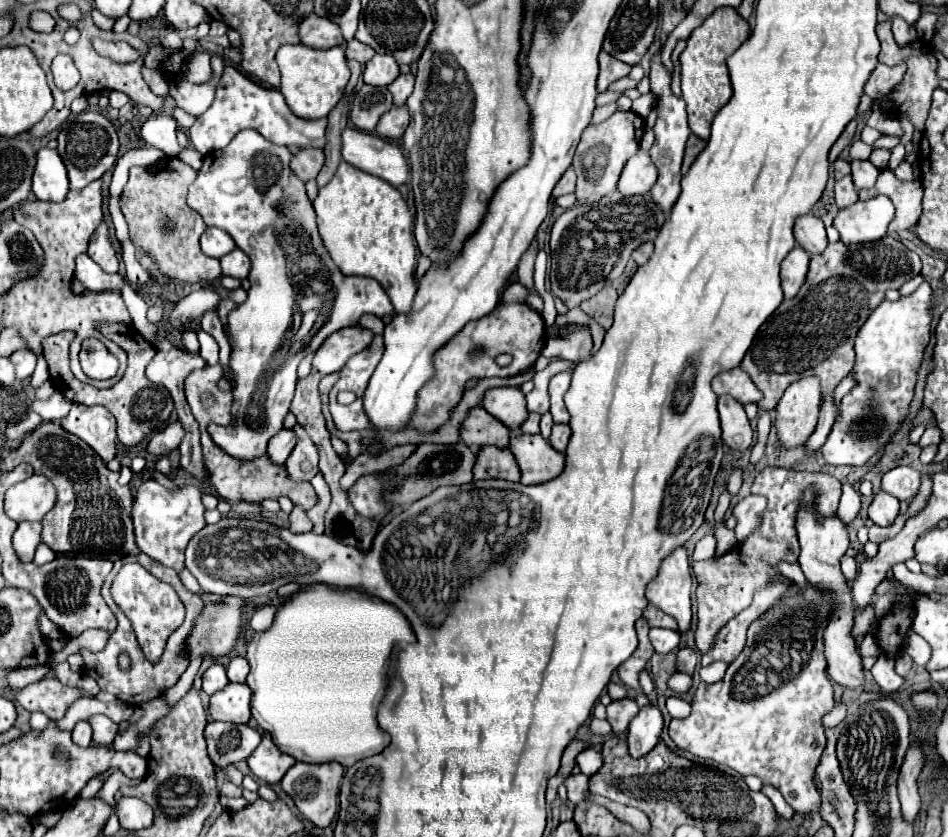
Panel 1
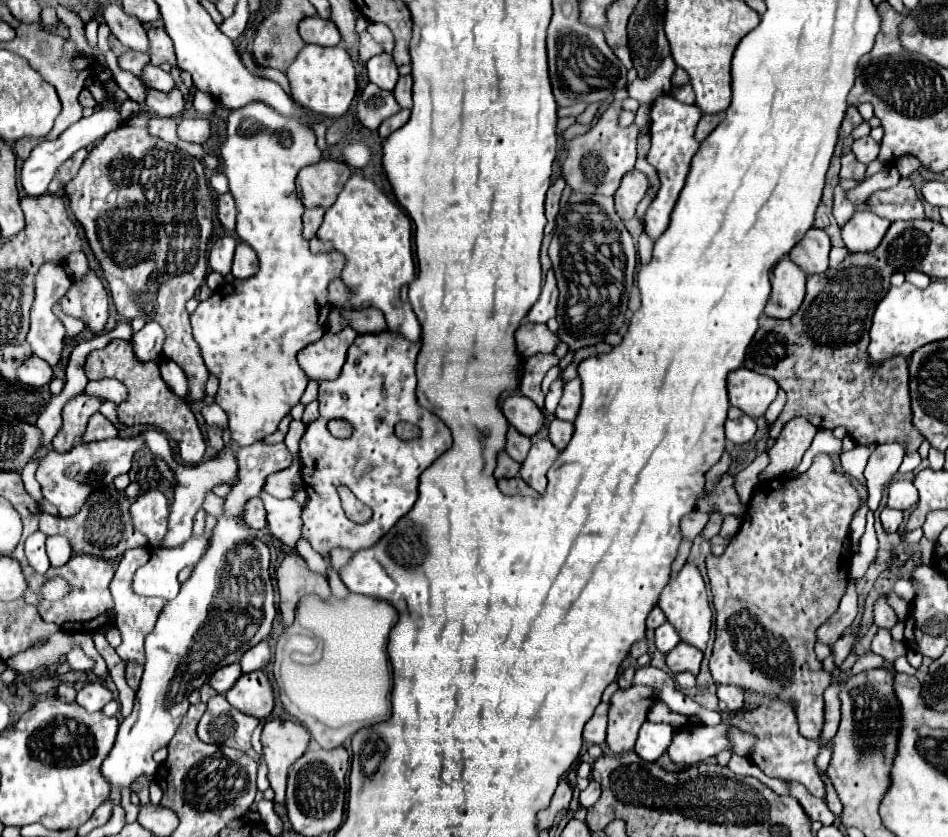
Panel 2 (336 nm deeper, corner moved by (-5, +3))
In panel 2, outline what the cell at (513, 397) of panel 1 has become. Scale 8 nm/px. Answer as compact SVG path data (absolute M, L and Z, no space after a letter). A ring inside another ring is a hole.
M520 393L504 399L502 413L508 419L508 423L526 437L536 435L540 431L540 427L544 425L542 411L532 401L528 401L528 397L524 397Z

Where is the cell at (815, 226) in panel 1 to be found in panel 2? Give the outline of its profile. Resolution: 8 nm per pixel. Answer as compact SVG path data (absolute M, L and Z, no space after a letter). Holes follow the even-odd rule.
M808 229L804 239L794 245L788 257L806 273L818 275L828 269L828 253L830 253L830 239L824 229Z

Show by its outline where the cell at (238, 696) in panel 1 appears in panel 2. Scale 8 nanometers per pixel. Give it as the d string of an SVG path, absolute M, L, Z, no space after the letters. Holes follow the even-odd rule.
M266 671L244 673L226 693L226 699L242 713L258 719L268 719L274 709L274 689L268 681Z

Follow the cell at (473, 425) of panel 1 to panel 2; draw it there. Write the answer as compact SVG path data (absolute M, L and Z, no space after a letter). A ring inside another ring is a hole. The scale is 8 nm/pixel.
M510 427L510 429L508 429L506 453L508 453L508 455L514 459L514 461L522 463L522 461L526 459L526 455L528 455L530 447L532 447L532 441L530 441L528 437L524 437L522 433L518 433L514 427Z

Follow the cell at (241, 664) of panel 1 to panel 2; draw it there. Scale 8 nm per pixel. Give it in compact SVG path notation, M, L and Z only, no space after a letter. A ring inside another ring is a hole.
M260 641L260 645L248 649L248 653L244 653L244 657L240 659L240 665L242 665L244 673L264 669L268 663L270 663L270 645L268 645L268 641Z

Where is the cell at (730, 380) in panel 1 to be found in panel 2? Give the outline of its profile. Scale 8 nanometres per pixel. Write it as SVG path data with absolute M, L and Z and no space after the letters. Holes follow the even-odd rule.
M740 367L728 373L728 399L732 407L738 407L746 415L758 419L774 401L778 385L774 379L756 371Z

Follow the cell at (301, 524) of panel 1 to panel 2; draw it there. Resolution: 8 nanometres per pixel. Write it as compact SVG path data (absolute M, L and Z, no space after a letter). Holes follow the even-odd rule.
M288 555L282 561L276 579L278 579L278 593L280 593L280 615L286 627L292 625L294 609L302 595L314 593L320 595L322 599L330 597L328 581L322 575L312 573L306 561L298 555Z

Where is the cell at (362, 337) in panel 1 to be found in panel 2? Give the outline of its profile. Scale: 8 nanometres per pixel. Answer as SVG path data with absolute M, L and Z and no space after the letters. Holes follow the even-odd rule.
M346 327L340 333L324 333L322 339L298 353L298 363L308 379L336 379L346 361L346 351L352 345L356 331Z

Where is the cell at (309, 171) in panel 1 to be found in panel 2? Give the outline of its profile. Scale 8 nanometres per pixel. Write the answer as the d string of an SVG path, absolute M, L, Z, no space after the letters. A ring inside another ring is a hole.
M328 159L304 167L296 177L300 201L304 203L306 209L312 207L328 209L330 205L334 205L350 173L352 171L346 167L346 163L328 161Z

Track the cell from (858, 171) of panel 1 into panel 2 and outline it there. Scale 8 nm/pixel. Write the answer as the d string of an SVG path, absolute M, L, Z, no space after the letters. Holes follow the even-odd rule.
M868 135L868 137L862 137L862 139L856 139L854 145L852 145L852 151L856 155L858 161L862 163L870 163L872 159L878 157L878 143Z

